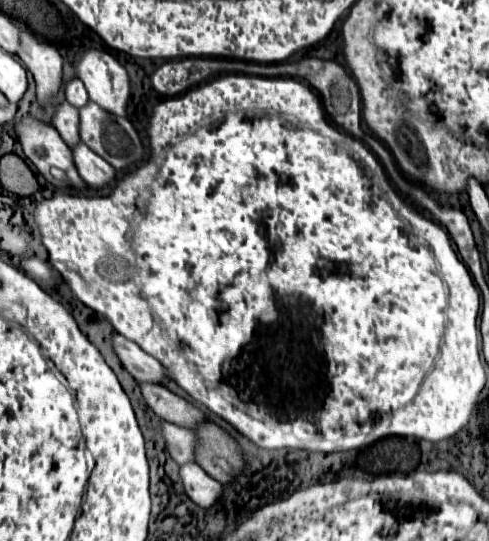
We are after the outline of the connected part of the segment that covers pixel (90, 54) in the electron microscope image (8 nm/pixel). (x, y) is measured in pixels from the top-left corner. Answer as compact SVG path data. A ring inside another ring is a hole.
M89 49L77 63L77 77L85 83L91 101L109 109L109 113L127 117L125 109L131 85L125 67L117 59L107 51Z

